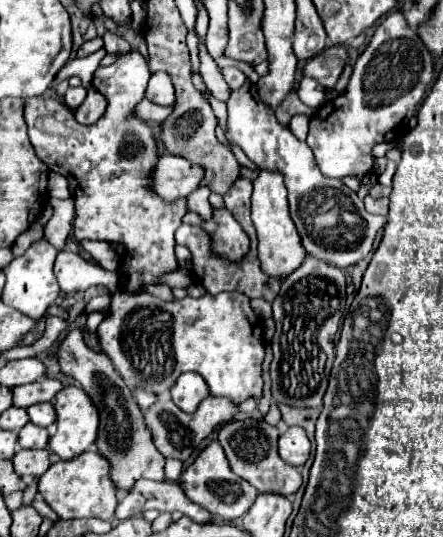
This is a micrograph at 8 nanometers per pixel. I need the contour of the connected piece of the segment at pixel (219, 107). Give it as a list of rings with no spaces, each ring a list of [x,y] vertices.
[[[207,90],[207,98],[209,98],[209,104],[211,104],[211,108],[213,108],[213,112],[215,112],[215,116],[219,118],[219,126],[225,130],[225,102],[221,102],[221,100],[217,100],[209,90]]]

